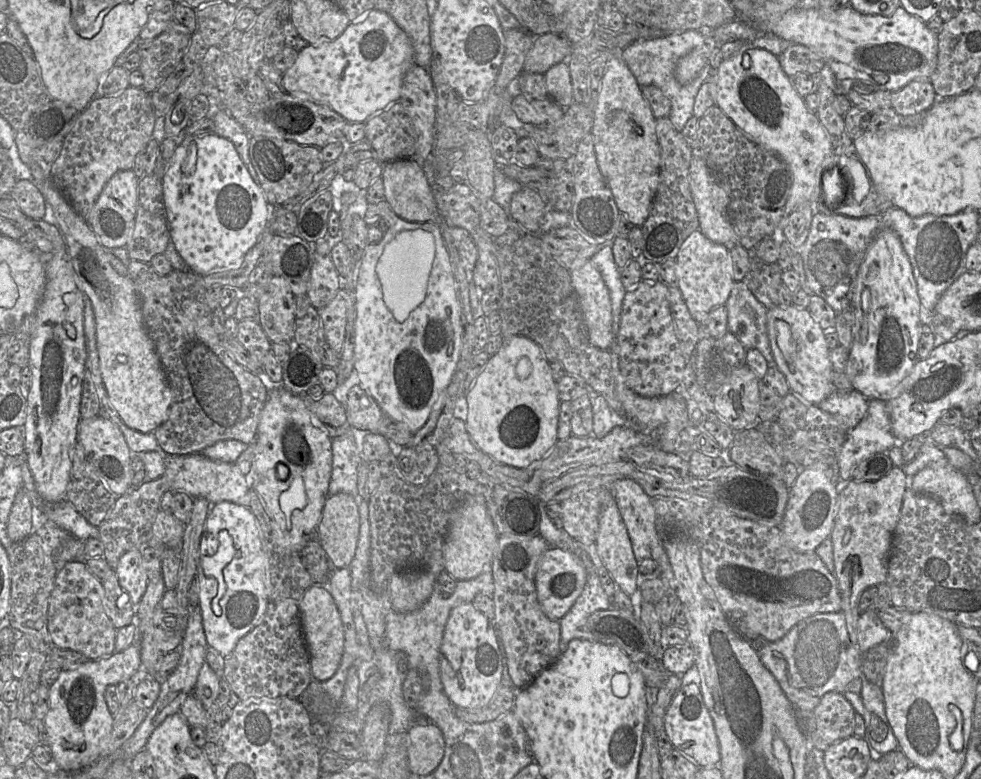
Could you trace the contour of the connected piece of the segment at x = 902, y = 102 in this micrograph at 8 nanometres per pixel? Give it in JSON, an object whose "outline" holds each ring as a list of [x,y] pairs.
{"outline":[[[918,79],[891,92],[891,107],[901,117],[924,114],[937,99],[929,79]]]}

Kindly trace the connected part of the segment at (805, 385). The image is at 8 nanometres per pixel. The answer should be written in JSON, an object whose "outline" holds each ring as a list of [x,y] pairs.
{"outline":[[[793,304],[776,305],[768,309],[767,334],[774,362],[784,374],[791,393],[801,396],[811,404],[818,405],[834,392],[830,349],[825,339],[825,332],[813,319],[808,309],[798,308]]]}

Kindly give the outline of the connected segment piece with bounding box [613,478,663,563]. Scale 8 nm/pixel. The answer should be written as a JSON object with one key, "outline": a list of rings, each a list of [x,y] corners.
{"outline":[[[628,478],[613,484],[613,497],[626,526],[635,559],[640,563],[650,558],[652,547],[663,542],[652,499],[637,482]]]}

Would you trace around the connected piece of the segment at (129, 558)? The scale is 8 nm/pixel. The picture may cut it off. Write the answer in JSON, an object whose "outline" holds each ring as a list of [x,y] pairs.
{"outline":[[[133,549],[123,554],[115,567],[115,572],[119,584],[127,591],[132,603],[137,606],[141,602],[149,582],[142,549]]]}

